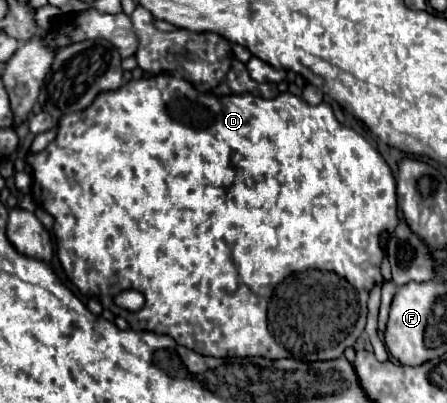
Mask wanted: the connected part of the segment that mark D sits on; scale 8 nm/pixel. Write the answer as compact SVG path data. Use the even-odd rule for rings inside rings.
M169 74L147 76L131 80L115 92L103 92L103 96L97 96L89 108L63 116L63 120L59 120L57 138L43 152L35 156L29 154L27 160L33 168L31 194L35 202L55 218L53 232L57 238L57 254L67 278L83 296L97 296L103 308L109 308L115 316L123 316L133 330L169 334L177 344L183 344L203 356L267 356L271 360L295 358L303 362L335 360L343 356L343 350L353 346L365 330L369 292L375 284L383 282L381 262L387 252L381 248L381 236L385 232L393 234L399 224L395 178L385 158L361 134L337 122L329 104L323 102L311 106L289 92L271 100L253 94L213 96L197 92L183 78L173 78ZM279 282L281 300L275 300ZM123 290L139 290L145 296L143 308L127 312L125 308L113 306L113 296Z

